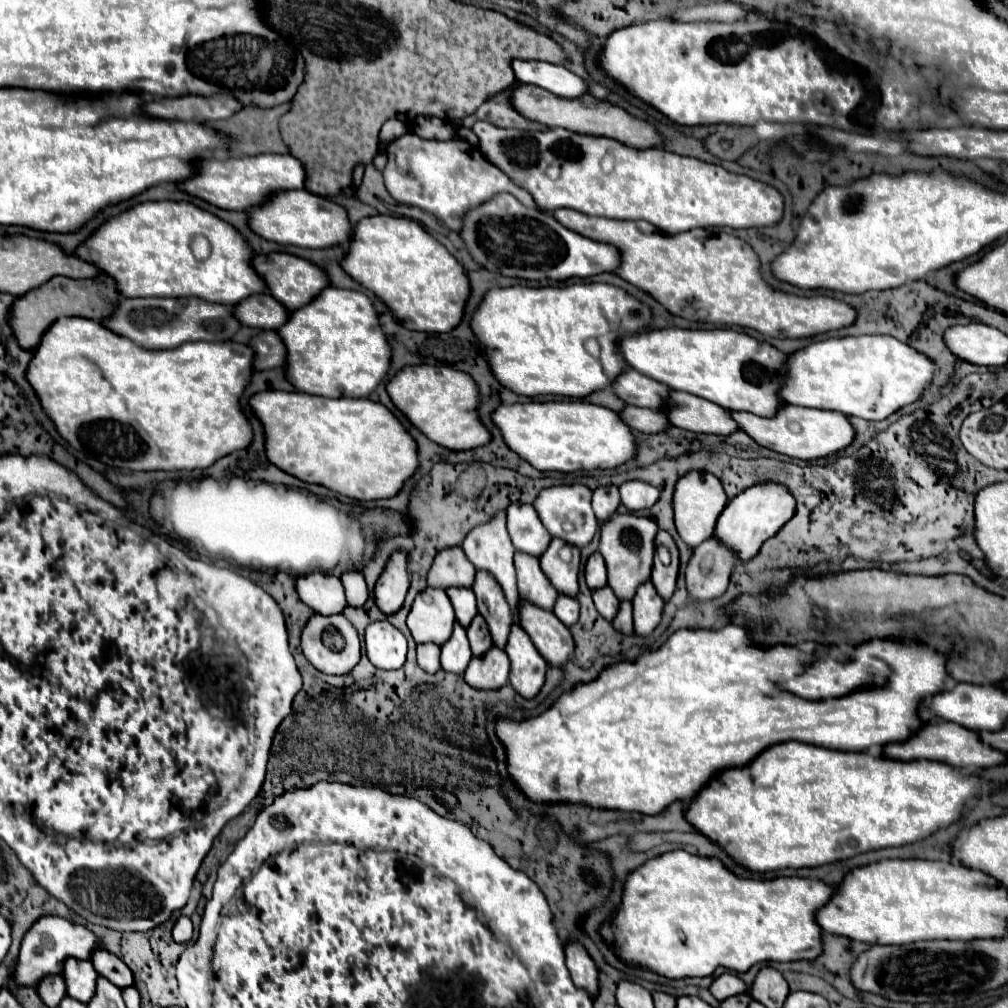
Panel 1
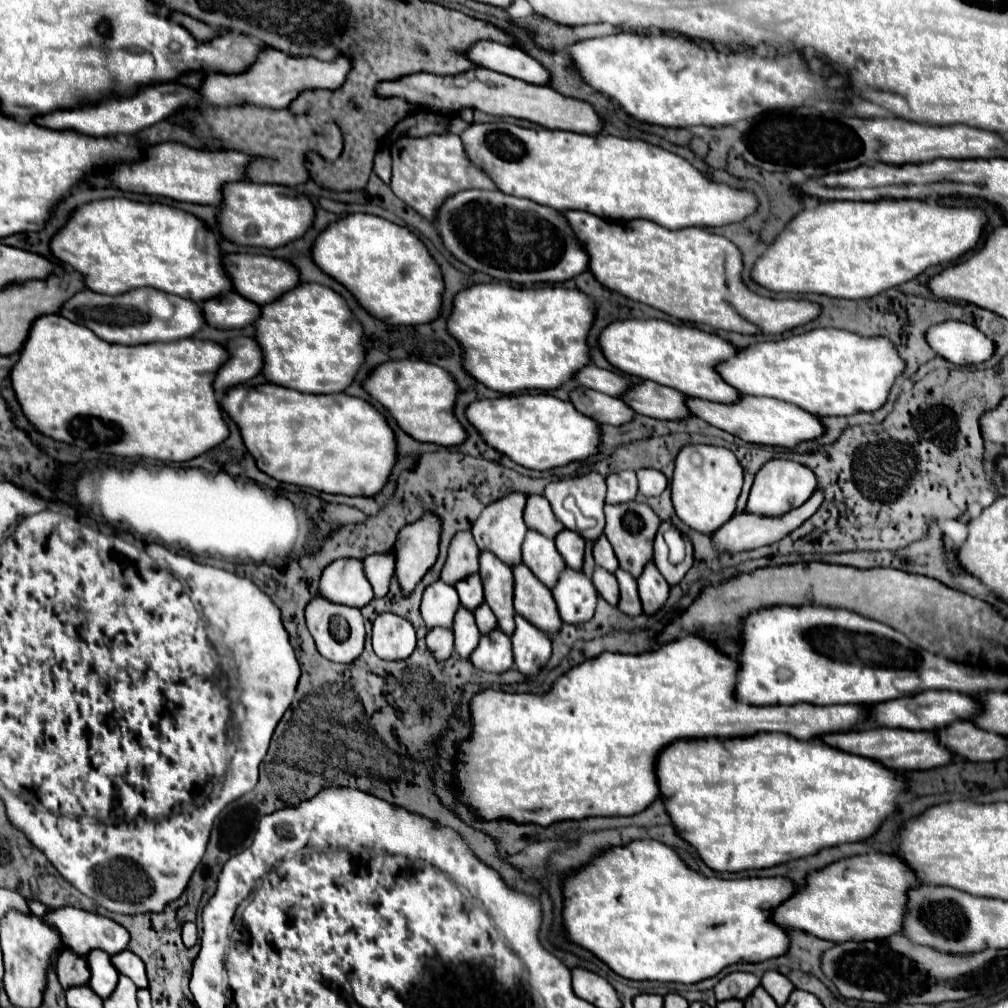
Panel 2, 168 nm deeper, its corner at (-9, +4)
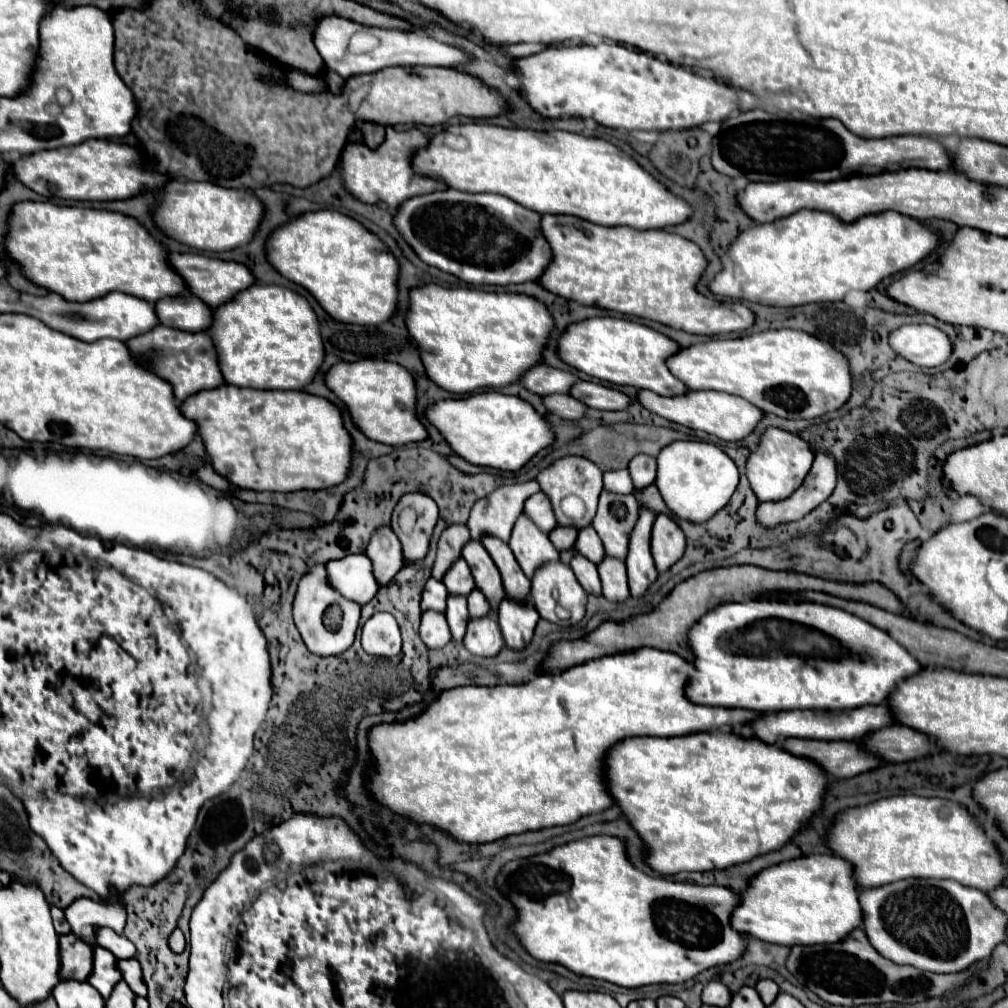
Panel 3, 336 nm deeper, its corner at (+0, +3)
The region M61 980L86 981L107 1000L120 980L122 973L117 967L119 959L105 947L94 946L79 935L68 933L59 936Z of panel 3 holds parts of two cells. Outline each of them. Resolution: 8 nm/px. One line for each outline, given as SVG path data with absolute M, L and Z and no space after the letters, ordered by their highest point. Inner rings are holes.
M68 933L59 936L61 980L86 981L93 969L94 943L84 941L79 935Z
M95 946L93 953L93 969L88 976L88 983L99 991L100 995L107 1000L120 980L122 973L117 967L119 959L105 947Z

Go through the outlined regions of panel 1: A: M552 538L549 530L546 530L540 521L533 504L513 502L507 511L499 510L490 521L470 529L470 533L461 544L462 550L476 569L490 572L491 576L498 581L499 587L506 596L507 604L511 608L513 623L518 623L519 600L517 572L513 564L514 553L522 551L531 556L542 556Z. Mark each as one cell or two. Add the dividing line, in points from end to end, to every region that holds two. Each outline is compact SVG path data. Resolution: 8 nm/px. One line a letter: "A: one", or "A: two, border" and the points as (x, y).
A: two, border (507, 511), (506, 529), (511, 543), (516, 550)

